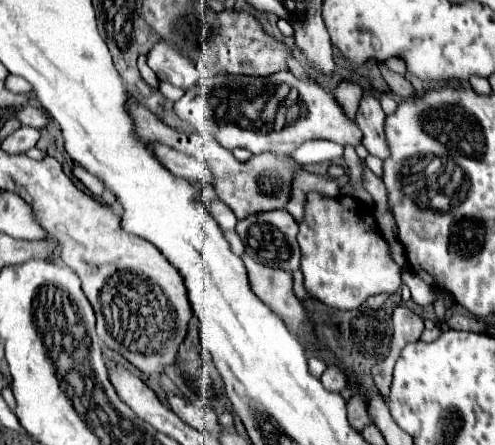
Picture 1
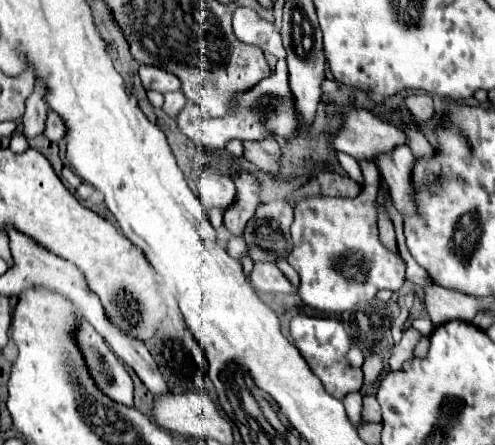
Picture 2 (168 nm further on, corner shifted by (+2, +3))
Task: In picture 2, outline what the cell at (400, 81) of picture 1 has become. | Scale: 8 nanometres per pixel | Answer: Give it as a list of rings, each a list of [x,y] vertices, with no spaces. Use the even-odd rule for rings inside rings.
[[[418,94],[418,96],[408,96],[406,98],[406,106],[412,112],[412,116],[416,120],[430,120],[434,116],[434,106],[432,106],[432,98],[428,94]]]

